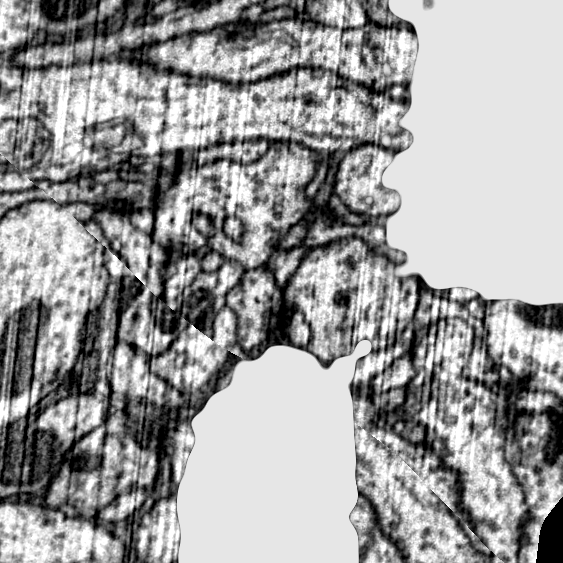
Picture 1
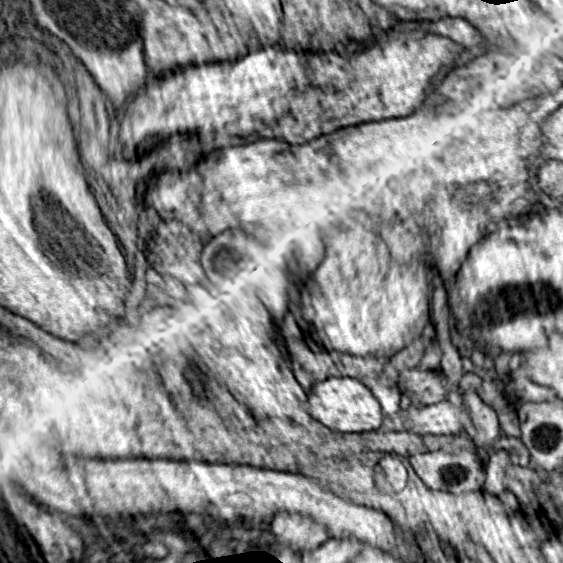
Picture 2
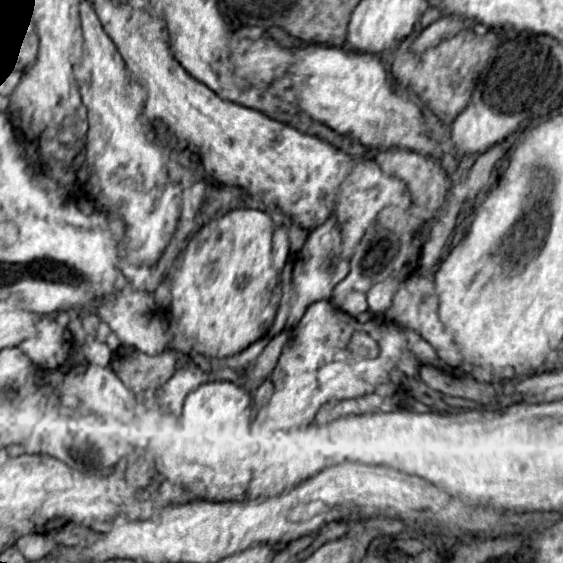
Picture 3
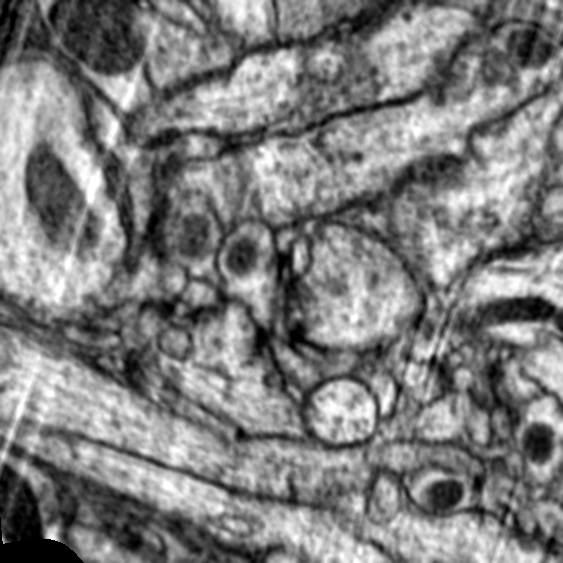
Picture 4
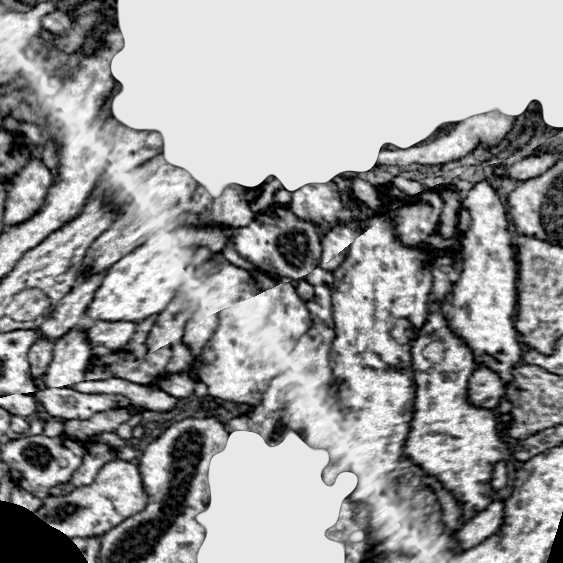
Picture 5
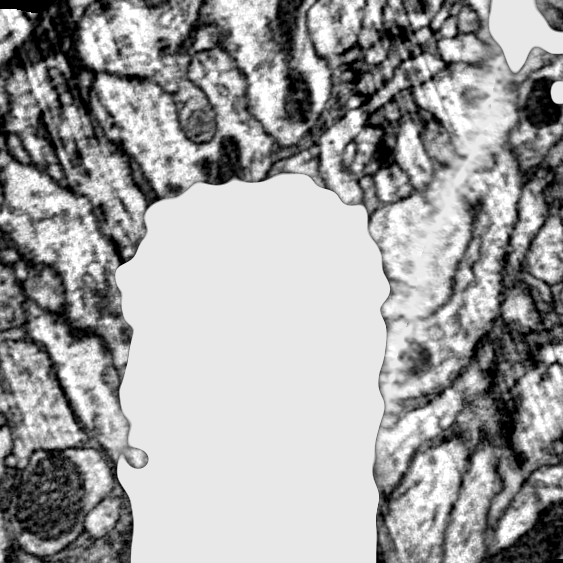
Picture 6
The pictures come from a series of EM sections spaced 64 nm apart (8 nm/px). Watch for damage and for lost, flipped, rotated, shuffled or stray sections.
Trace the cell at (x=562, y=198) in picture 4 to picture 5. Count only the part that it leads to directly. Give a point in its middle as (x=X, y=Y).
(x=190, y=480)

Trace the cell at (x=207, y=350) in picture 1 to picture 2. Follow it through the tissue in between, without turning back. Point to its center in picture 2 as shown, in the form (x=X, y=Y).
(x=181, y=195)

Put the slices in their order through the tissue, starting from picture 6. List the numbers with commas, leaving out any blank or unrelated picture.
6, 5, 2, 4, 3, 1

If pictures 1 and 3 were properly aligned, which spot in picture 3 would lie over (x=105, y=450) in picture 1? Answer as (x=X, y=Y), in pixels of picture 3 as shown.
(x=445, y=96)

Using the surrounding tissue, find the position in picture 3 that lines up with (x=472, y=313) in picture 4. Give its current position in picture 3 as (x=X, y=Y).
(x=106, y=287)

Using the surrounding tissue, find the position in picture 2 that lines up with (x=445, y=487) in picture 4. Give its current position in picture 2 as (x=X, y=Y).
(x=451, y=468)

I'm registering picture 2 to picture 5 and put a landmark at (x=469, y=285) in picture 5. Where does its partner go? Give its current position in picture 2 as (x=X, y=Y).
(x=213, y=110)

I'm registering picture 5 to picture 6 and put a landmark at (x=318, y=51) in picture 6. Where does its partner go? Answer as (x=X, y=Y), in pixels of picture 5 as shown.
(x=152, y=470)

